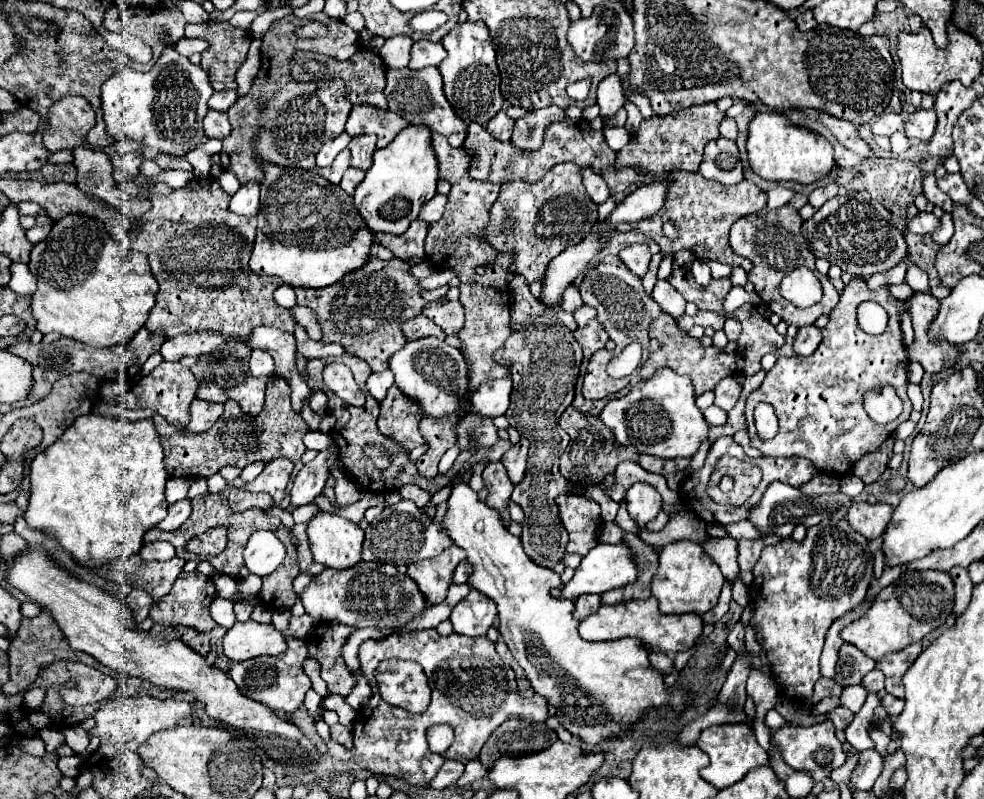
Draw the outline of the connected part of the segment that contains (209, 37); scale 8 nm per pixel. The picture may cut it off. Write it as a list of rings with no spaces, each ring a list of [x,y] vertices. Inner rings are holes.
[[[208,21],[202,25],[186,25],[186,37],[198,37],[206,39],[210,47],[202,53],[202,67],[210,77],[210,83],[214,91],[224,91],[224,89],[236,89],[236,71],[244,63],[248,47],[250,47],[250,35],[244,29],[238,29],[230,23],[218,23],[218,21]]]

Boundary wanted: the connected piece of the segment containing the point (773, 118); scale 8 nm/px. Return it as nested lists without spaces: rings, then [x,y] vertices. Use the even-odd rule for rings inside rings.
[[[756,111],[748,123],[746,149],[752,171],[766,181],[796,181],[808,185],[826,177],[834,167],[834,149],[822,135],[794,125],[784,113],[776,111]]]

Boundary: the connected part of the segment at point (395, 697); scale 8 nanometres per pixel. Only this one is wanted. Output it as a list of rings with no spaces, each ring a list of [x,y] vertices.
[[[392,659],[376,667],[376,685],[382,699],[410,713],[422,713],[430,703],[430,685],[416,661]]]

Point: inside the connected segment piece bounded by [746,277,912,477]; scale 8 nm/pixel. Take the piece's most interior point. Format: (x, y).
(818, 399)

